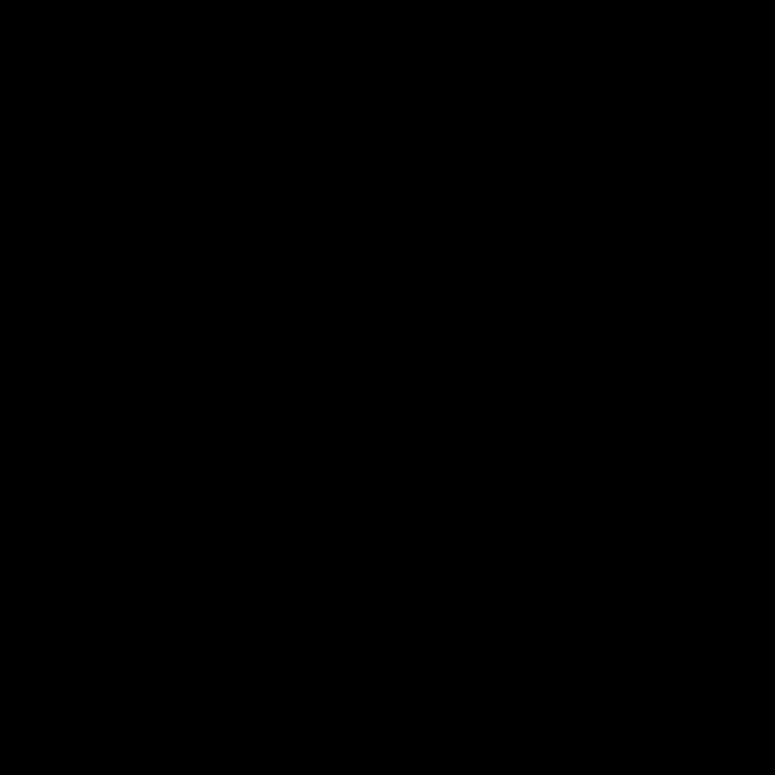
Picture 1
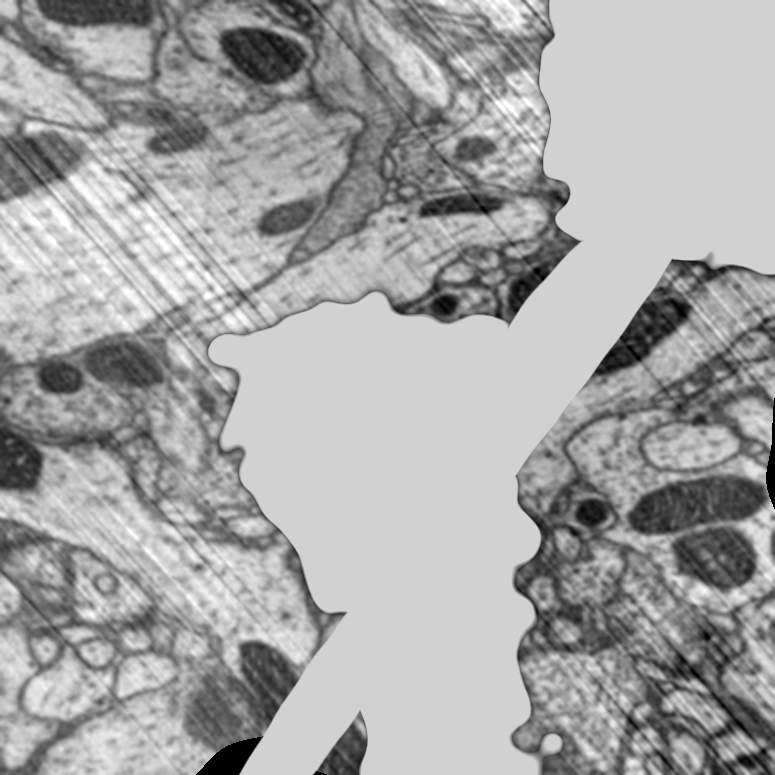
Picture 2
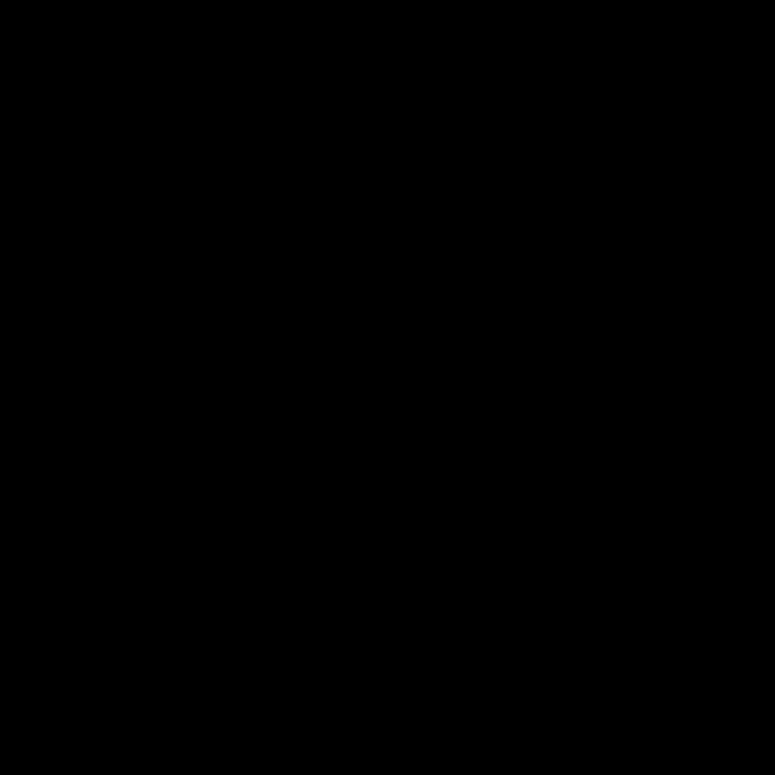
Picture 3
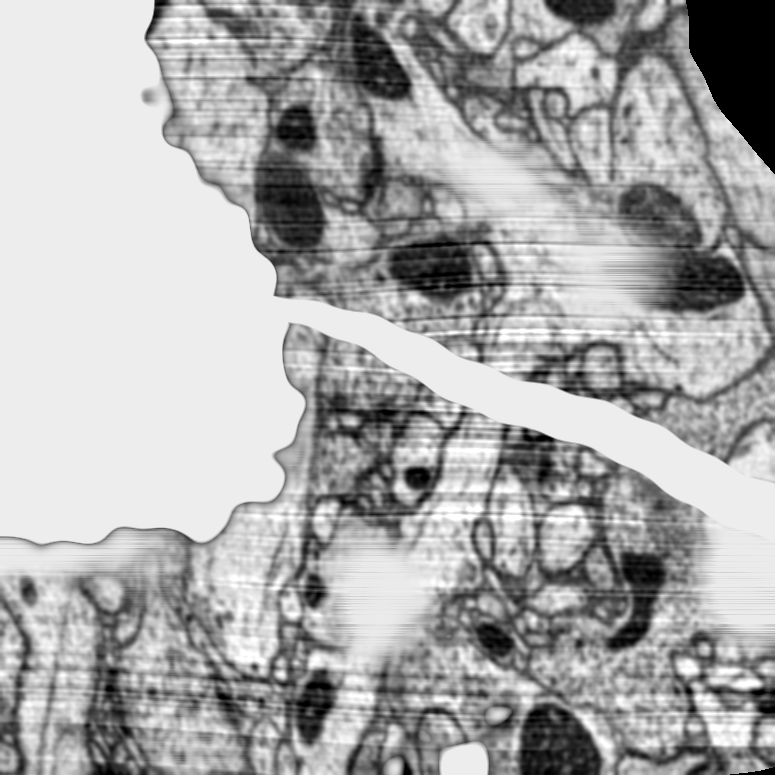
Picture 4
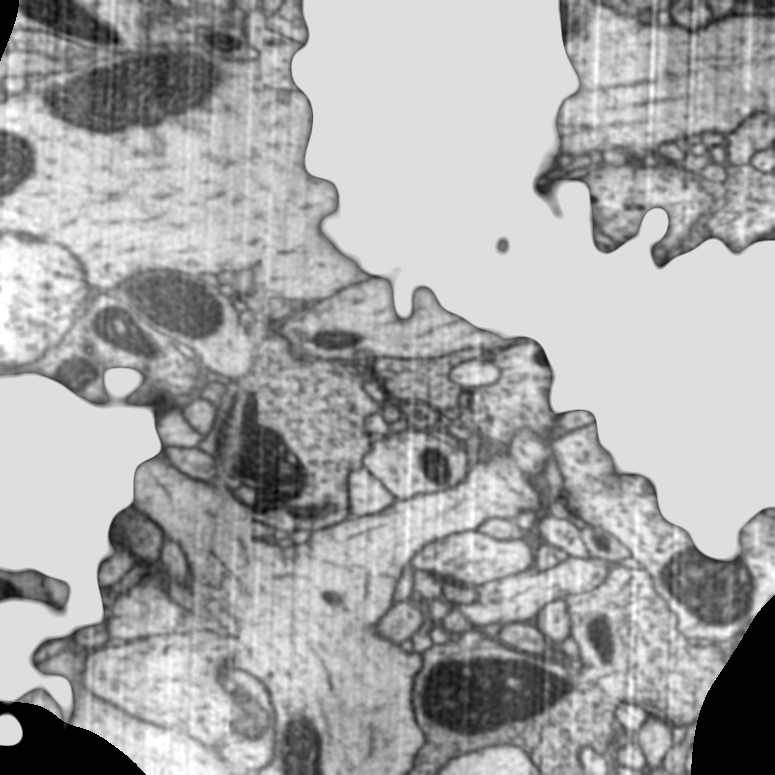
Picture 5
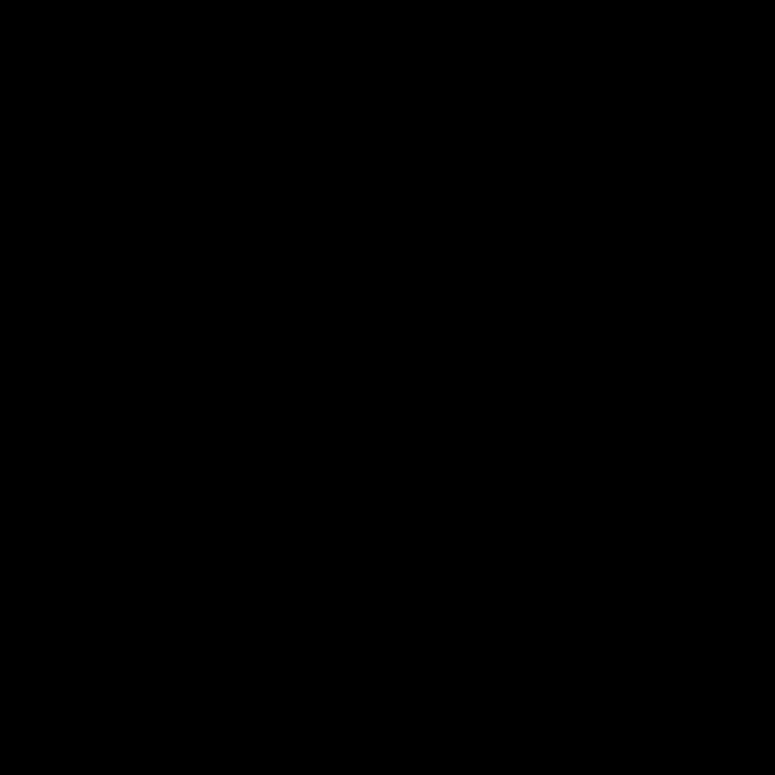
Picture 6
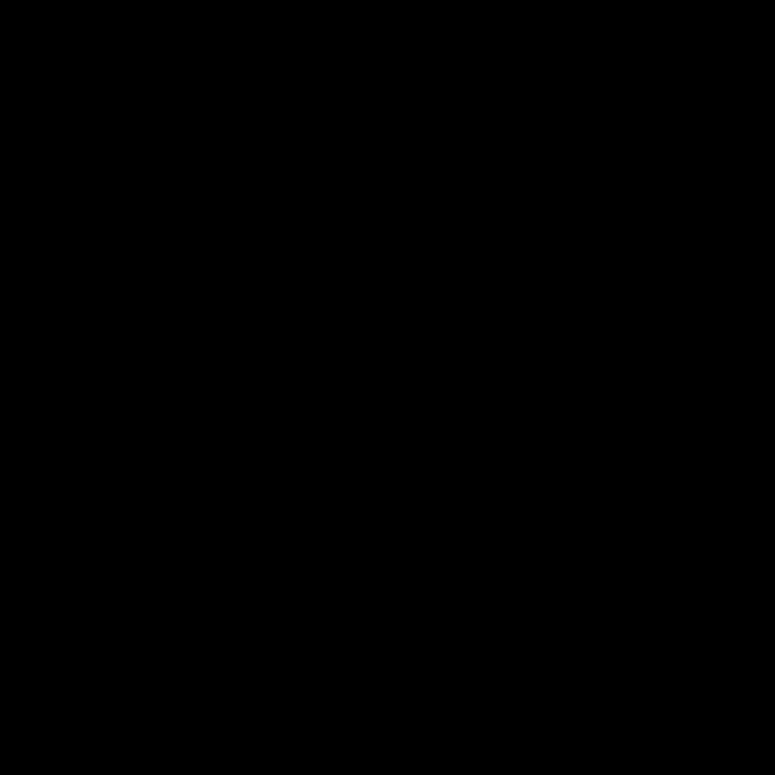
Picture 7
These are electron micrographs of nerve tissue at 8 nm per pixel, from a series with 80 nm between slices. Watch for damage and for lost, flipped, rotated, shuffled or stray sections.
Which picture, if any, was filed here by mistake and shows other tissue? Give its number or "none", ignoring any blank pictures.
none

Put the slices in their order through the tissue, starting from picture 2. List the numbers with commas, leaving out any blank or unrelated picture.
2, 4, 5

